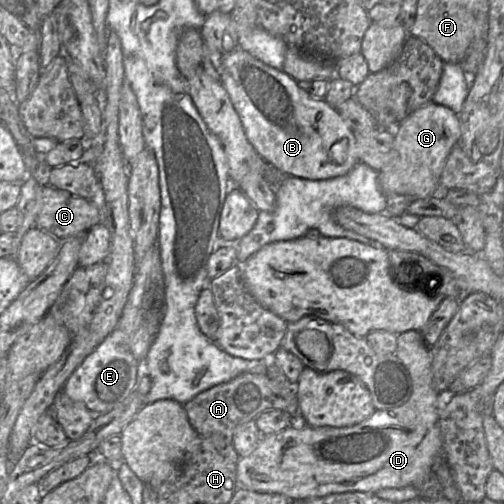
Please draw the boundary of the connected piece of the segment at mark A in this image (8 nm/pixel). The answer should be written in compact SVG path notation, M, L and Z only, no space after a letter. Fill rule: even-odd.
M242 373L228 382L215 385L185 403L184 408L191 426L201 438L219 433L230 442L238 425L255 420L266 411L280 409L294 416L295 421L301 420L295 385L289 381L272 380L260 373Z

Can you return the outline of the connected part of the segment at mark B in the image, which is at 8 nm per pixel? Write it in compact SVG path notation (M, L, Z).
M241 48L222 55L221 79L242 123L245 135L257 154L285 176L308 180L326 180L347 174L358 162L354 131L336 109L325 100L315 100L300 89L297 81L282 70L274 69Z

